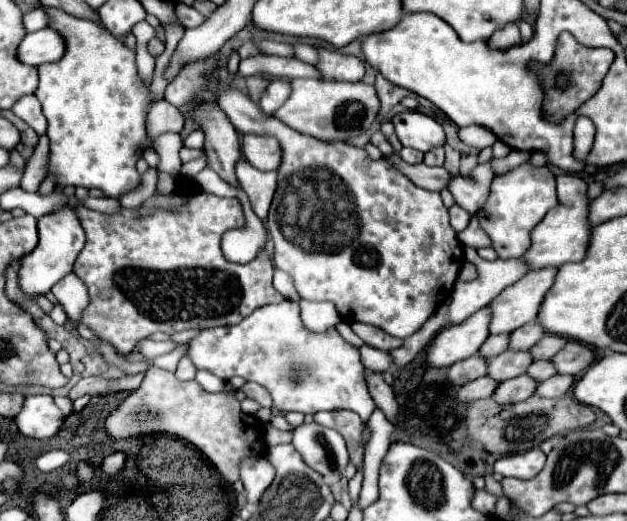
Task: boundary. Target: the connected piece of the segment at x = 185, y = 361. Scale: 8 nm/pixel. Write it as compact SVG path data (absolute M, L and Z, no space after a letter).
M184 355L184 357L180 359L180 363L178 363L176 377L178 377L178 379L194 379L194 375L196 375L194 363L188 359L188 355Z

